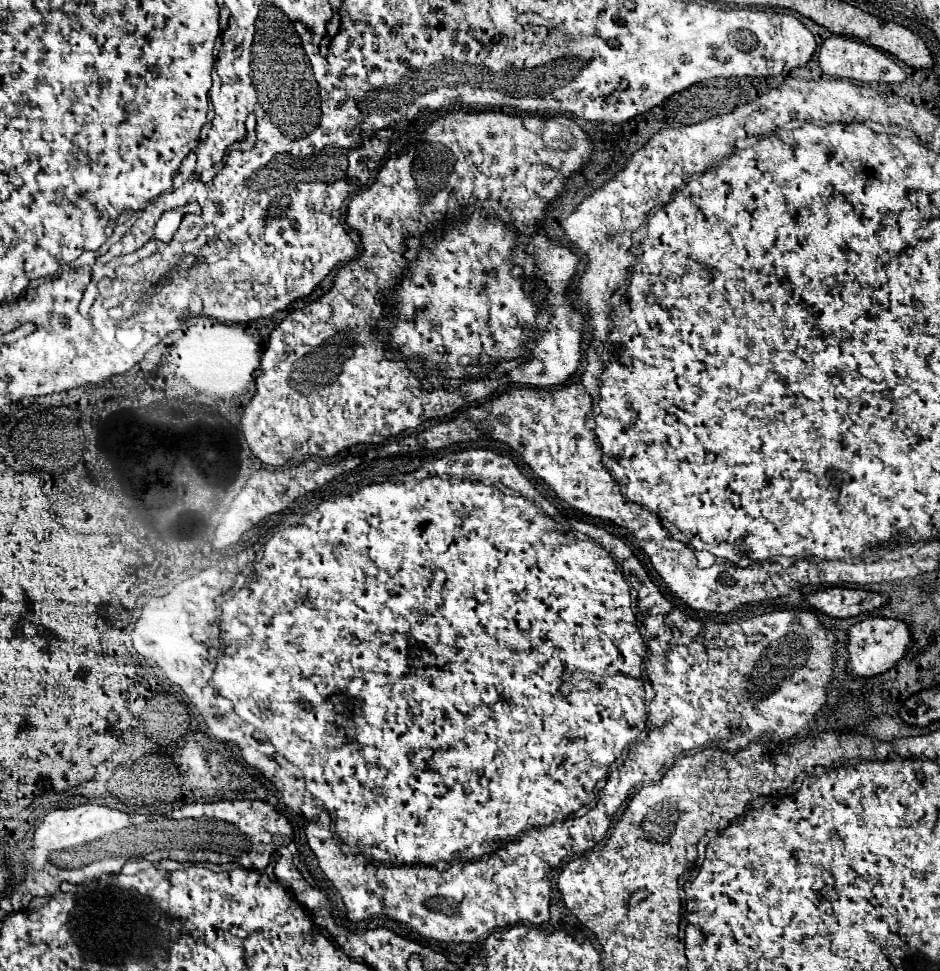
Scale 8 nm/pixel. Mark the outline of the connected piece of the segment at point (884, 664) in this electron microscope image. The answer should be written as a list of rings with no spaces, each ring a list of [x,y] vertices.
[[[878,616],[866,618],[858,624],[854,624],[850,628],[848,636],[850,636],[850,642],[848,642],[848,652],[850,652],[848,672],[852,676],[876,676],[876,674],[890,670],[894,664],[898,664],[904,658],[904,654],[914,644],[910,628],[902,620],[878,618]]]

